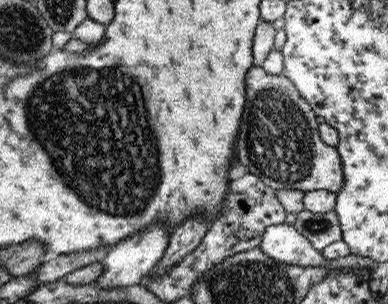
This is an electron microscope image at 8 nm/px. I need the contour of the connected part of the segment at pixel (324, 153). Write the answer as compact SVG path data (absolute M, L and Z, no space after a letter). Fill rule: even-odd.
M260 66L247 70L247 104L239 130L237 154L239 162L249 168L269 188L275 190L299 189L304 193L326 190L337 194L343 187L343 166L335 147L325 144L320 137L319 122L310 104L300 95L296 86L285 76L270 75Z

